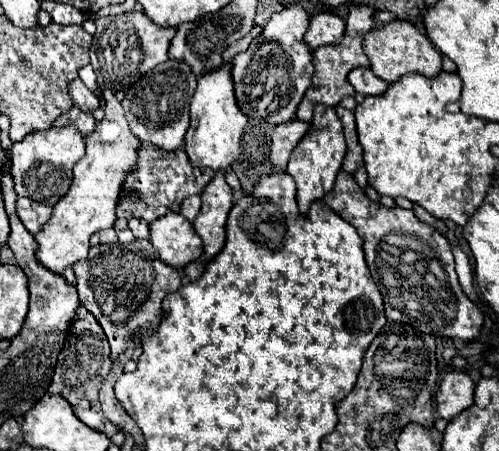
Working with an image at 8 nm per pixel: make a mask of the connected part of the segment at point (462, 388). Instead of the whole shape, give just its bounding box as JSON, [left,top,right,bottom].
[436,372,474,420]

